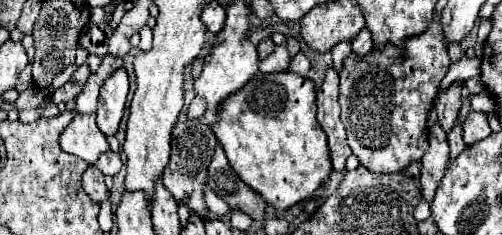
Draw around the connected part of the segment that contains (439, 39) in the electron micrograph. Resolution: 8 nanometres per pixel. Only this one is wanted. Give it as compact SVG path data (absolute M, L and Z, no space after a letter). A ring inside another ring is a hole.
M435 17L429 25L429 29L405 43L405 49L397 49L395 45L385 45L383 49L375 49L361 61L357 61L357 55L351 55L345 61L341 77L341 121L347 129L347 143L353 151L353 155L359 159L363 167L367 167L373 173L395 173L405 167L409 167L413 161L421 161L425 155L429 143L429 131L427 131L427 113L433 109L437 87L441 79L445 77L449 69L449 55L441 33L439 17Z

